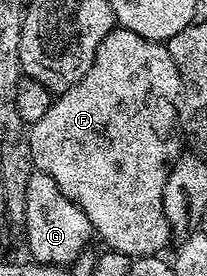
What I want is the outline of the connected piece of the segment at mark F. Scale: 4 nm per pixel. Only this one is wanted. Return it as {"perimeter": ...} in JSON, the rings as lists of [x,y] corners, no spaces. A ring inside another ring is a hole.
{"perimeter":[[[117,25],[103,37],[91,69],[75,86],[56,96],[47,113],[28,128],[34,168],[51,177],[63,194],[83,209],[96,238],[98,235],[108,250],[127,253],[130,260],[164,252],[171,240],[163,213],[163,185],[167,185],[169,169],[183,151],[177,140],[175,100],[180,94],[179,69],[168,46]]]}

